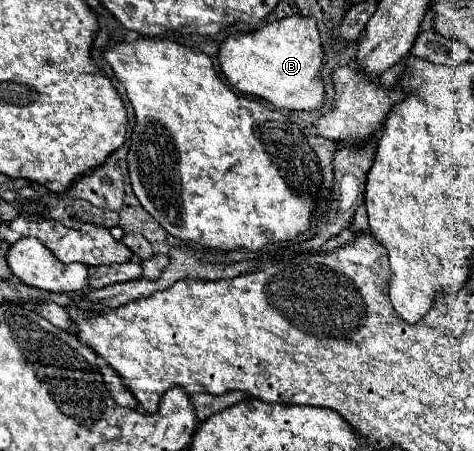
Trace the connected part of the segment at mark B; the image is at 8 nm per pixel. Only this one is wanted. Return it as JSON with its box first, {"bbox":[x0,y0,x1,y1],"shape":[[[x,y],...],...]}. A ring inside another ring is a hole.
{"bbox":[218,16,326,112],"shape":[[[292,16],[280,22],[270,22],[258,32],[248,32],[248,34],[238,34],[236,38],[228,38],[220,46],[218,58],[226,80],[242,94],[260,96],[276,108],[298,110],[298,112],[312,112],[324,104],[326,92],[324,92],[324,82],[320,80],[320,72],[324,68],[324,50],[322,50],[322,42],[314,18]]]}

